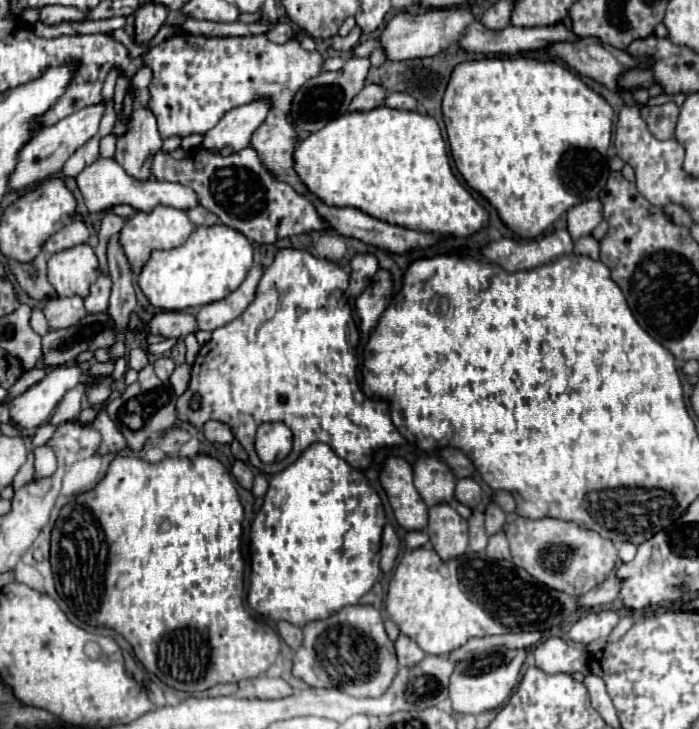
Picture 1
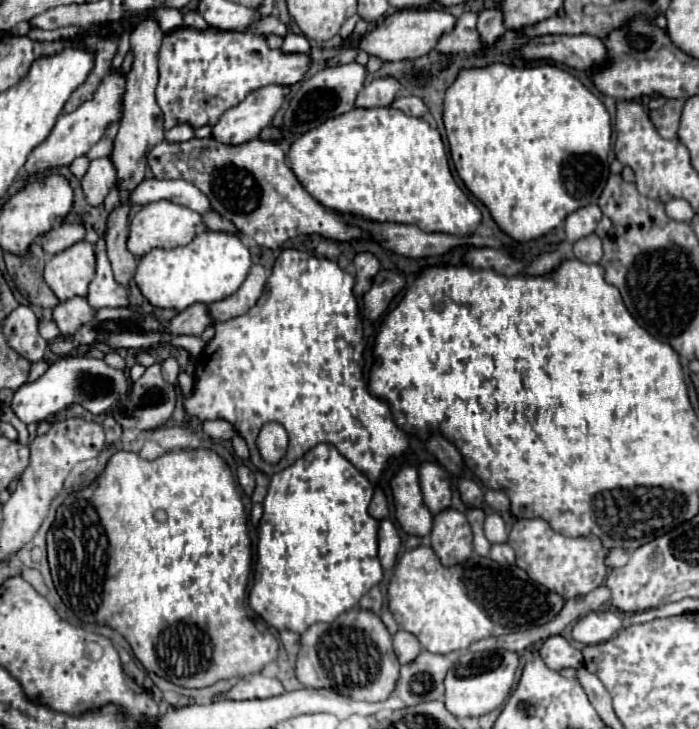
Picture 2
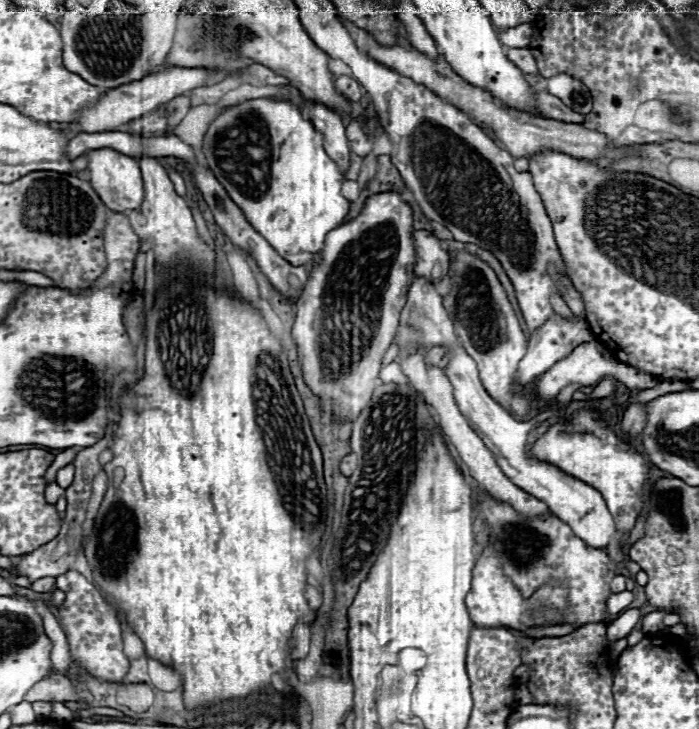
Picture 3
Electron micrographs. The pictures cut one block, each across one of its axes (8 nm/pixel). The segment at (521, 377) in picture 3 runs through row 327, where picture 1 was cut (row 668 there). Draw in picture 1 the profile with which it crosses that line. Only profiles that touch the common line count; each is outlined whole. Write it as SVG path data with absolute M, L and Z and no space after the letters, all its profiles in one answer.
M550 636L548 640L540 642L538 648L534 650L534 660L536 660L536 666L546 670L548 674L556 674L556 672L586 674L590 672L584 650L568 644L566 640L558 636Z

